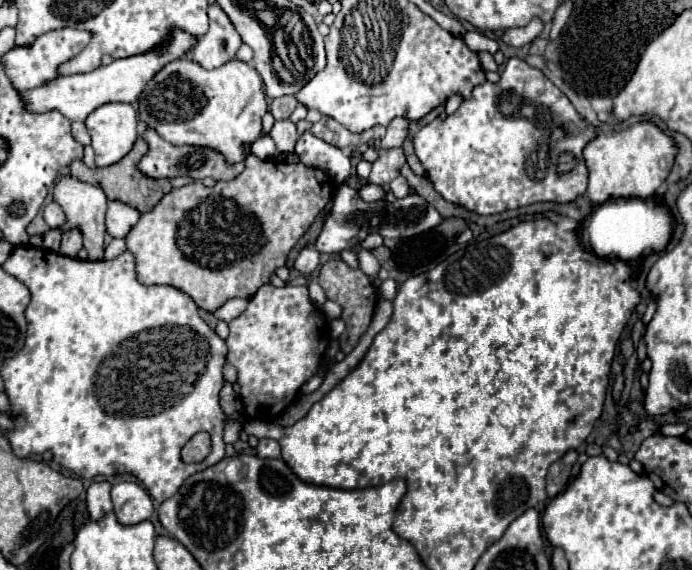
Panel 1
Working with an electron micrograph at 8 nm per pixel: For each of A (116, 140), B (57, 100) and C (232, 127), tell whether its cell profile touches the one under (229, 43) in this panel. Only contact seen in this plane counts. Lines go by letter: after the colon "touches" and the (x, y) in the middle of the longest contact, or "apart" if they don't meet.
A: apart
B: touches (191, 48)
C: touches (207, 68)

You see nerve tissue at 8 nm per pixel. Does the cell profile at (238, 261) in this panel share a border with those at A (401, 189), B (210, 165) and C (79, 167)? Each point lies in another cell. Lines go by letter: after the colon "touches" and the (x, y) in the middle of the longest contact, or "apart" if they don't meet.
A: apart
B: touches (234, 177)
C: touches (158, 202)

